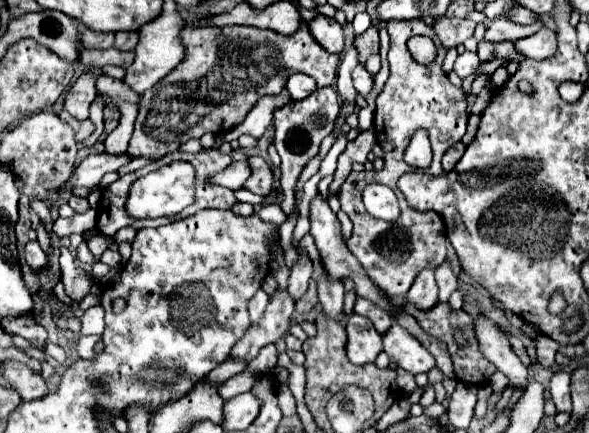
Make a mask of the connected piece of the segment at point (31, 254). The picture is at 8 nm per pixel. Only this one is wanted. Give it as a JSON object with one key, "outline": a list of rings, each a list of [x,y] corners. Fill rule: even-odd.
{"outline":[[[28,242],[26,248],[24,248],[24,254],[26,254],[26,264],[34,270],[38,270],[46,264],[46,254],[42,252],[38,242]]]}

